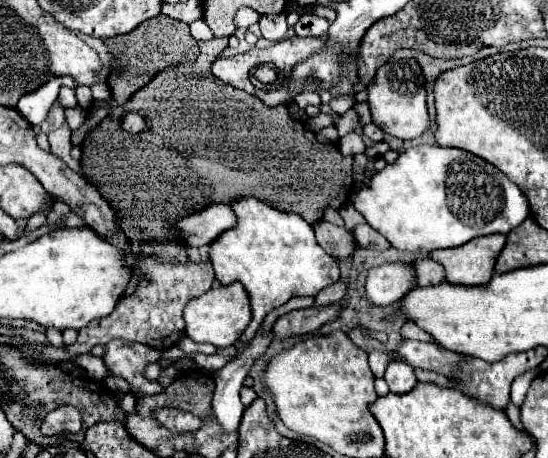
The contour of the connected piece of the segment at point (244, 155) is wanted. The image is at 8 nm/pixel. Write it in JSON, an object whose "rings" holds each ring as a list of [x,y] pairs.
{"rings":[[[228,38],[200,42],[200,54],[194,62],[166,68],[126,102],[124,114],[136,112],[144,116],[148,132],[130,134],[122,130],[120,116],[104,118],[84,138],[80,160],[82,172],[122,216],[126,234],[130,234],[132,228],[132,234],[138,238],[168,238],[170,222],[200,212],[214,202],[232,202],[242,196],[254,196],[282,212],[296,212],[308,224],[316,224],[328,206],[334,210],[344,206],[352,188],[354,160],[348,156],[344,158],[334,144],[318,142],[314,132],[290,118],[286,106],[268,108],[260,98],[216,80],[210,72],[210,64],[216,62],[226,46]]]}

